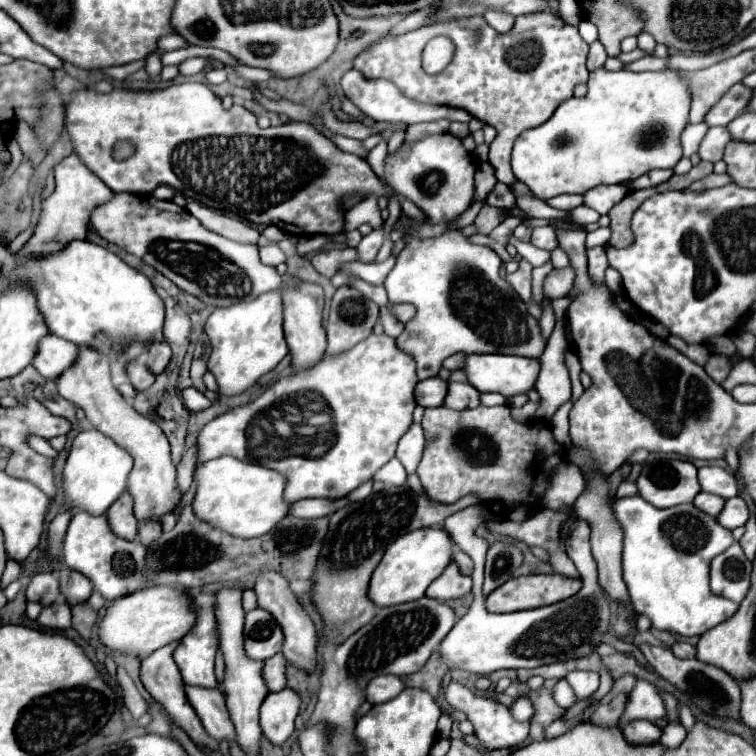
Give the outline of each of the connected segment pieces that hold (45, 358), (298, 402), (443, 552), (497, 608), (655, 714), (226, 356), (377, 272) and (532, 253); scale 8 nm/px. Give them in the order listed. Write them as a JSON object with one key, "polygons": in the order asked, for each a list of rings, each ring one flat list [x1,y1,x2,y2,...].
{"polygons":[[[46,334,38,342,38,352,32,364,42,376,54,380,58,374,66,370,66,366,72,366,72,362,76,360,76,354,78,354,76,344,66,342,64,338,58,338,54,334]],[[370,334,342,354,324,354,310,370,280,378,254,402,238,406,206,424,198,436,196,466,220,456,234,456,284,474,288,478,284,494,290,502,302,498,342,498,394,458,400,436,412,424,416,382,416,362,402,350,396,350,396,340,386,334]],[[418,528,418,530,412,530,404,536,400,536,382,556,378,568,374,570,372,574,372,580,370,580,370,594,372,594,372,600,378,604,378,606,392,606,392,604,402,604,402,602,412,602,412,600,420,600,426,592,426,588,434,582,434,578,438,578,442,572,444,572,444,566,448,566,452,562,452,556,454,556,454,542,450,538,450,534,444,530,444,528]],[[528,574,510,578,486,598,488,612,516,612,526,608,540,608,546,604,570,598,582,588,580,578,562,574]],[[636,680,634,690,628,696,630,702,620,718,620,726,626,720,634,720,634,718,646,718,658,728,664,728,668,724,668,710,652,684,648,684,646,680]],[[266,292,252,302,238,302,228,308,214,308,204,324,204,332,212,346,208,370,216,376,216,394,220,398,246,392,258,382,260,376,274,370,288,354,288,344,282,330,282,302,278,292]],[[390,256,386,262,382,264,364,264,364,262,352,262,352,264,346,264,342,270,348,270,348,272,354,272,356,276,360,276,362,280,366,280,368,284,374,284,374,286,382,286,388,272,392,270,394,266,394,258]],[[514,236,508,238,508,244,516,246,518,254,520,254,522,258,526,258,532,266,544,266,544,264,550,260,550,252,548,252,548,250,540,250,540,248,532,246,532,244,524,244,524,242,516,240]]]}

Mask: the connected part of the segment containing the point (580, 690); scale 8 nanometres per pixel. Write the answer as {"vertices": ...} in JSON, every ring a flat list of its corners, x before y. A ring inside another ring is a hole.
{"vertices":[[574,670,566,676,578,700,592,696,599,687,600,675,593,671]]}

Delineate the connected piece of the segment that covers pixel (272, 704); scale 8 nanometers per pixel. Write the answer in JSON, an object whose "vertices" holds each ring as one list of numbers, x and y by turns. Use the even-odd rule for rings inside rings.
{"vertices":[[292,688,268,694,260,708,260,726,264,736,282,746,284,740,294,732,294,720,300,710,300,694]]}

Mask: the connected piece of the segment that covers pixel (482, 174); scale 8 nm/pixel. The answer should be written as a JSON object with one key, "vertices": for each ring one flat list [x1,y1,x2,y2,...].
{"vertices":[[488,162,480,164,480,168,476,172,476,196,474,196,474,200,482,200,492,190,494,184,496,184,496,176,494,176,492,166]]}

